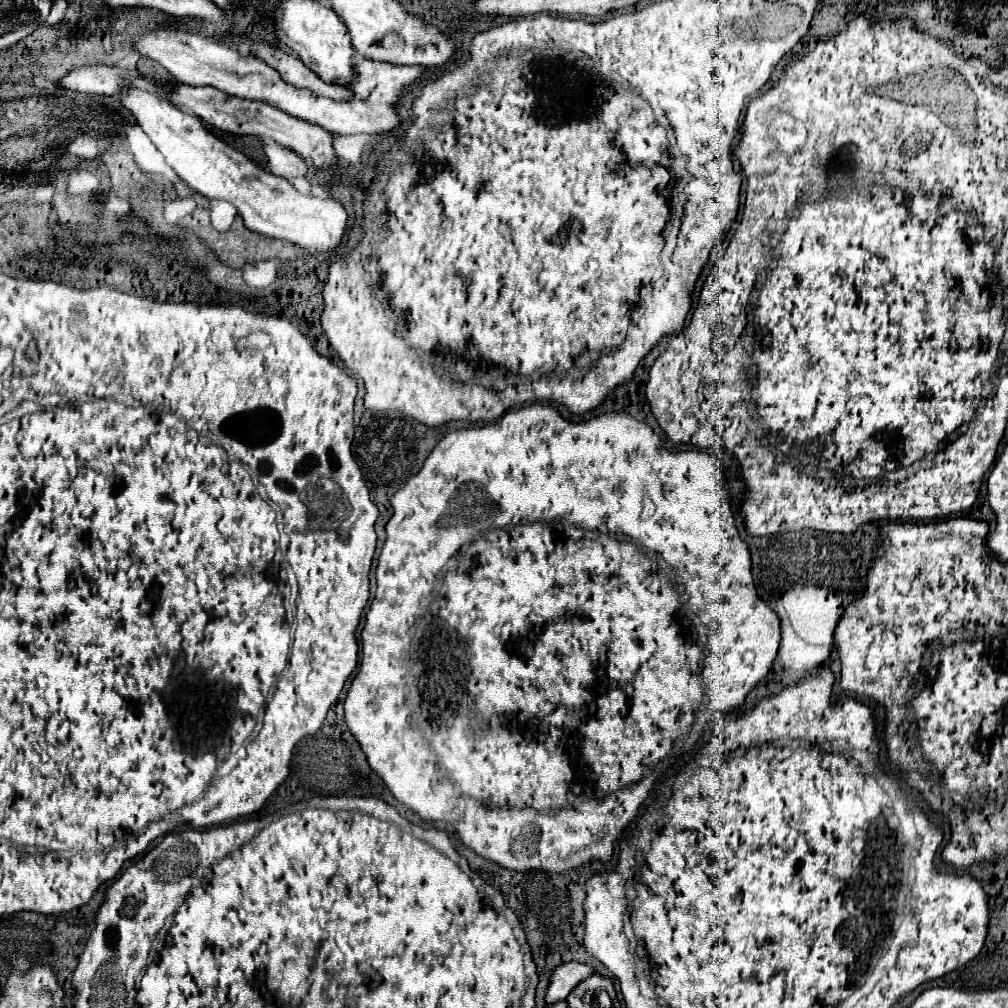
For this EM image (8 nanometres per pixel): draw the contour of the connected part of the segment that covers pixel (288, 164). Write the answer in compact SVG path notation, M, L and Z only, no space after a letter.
M265 145L265 153L269 159L271 173L285 177L285 179L295 179L295 177L307 177L307 165L305 161L295 155L289 149L281 149L277 145Z

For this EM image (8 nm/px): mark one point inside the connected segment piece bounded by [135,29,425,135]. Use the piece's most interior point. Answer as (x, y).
(193, 59)

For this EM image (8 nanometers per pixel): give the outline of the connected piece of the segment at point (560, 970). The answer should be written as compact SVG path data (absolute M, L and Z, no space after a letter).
M563 963L559 965L553 975L551 975L551 983L547 989L547 1003L559 1003L565 1001L565 997L581 983L585 981L585 977L591 977L595 973L595 969L587 963Z

